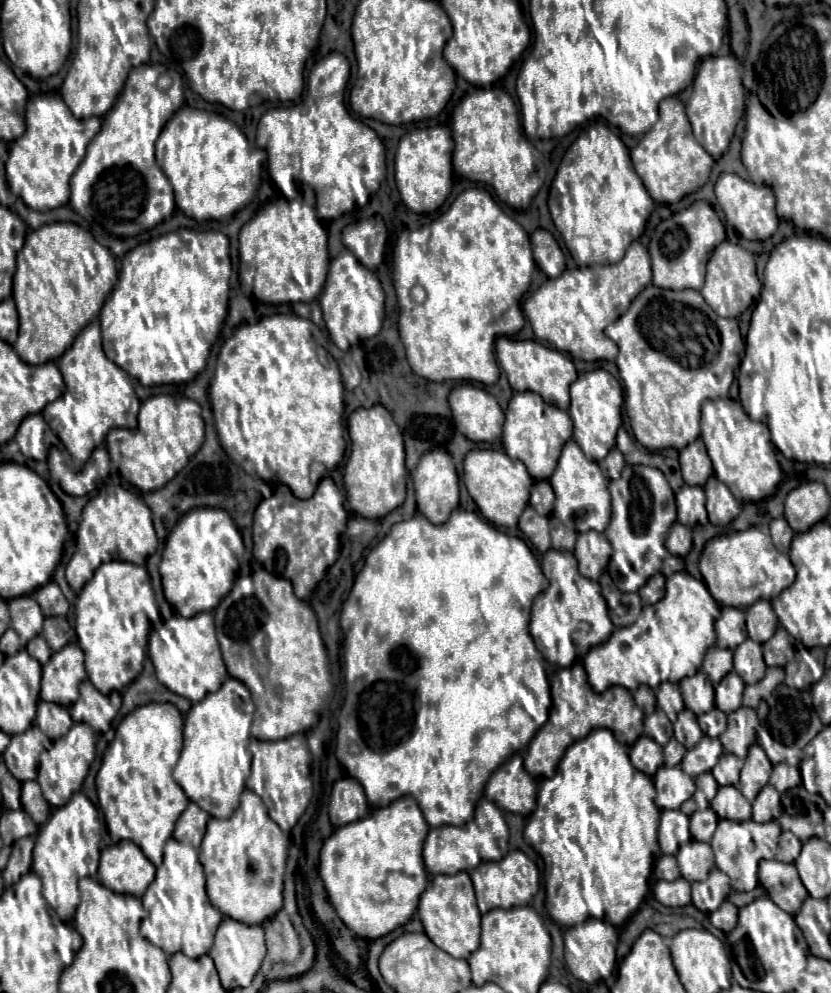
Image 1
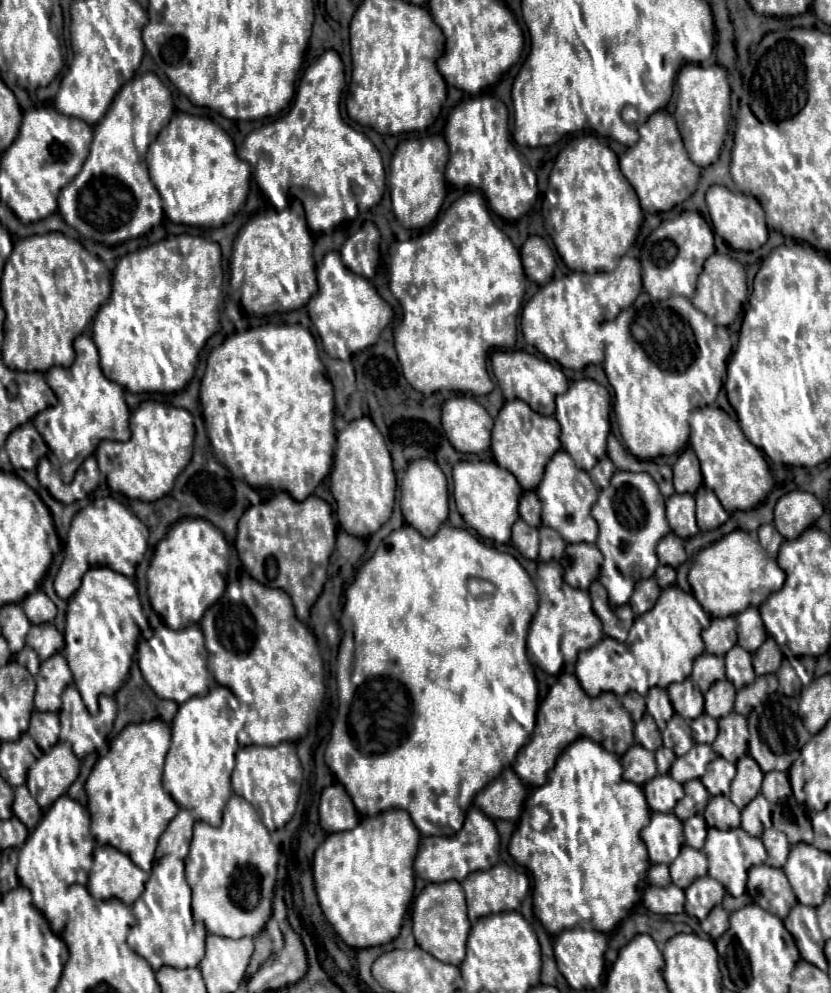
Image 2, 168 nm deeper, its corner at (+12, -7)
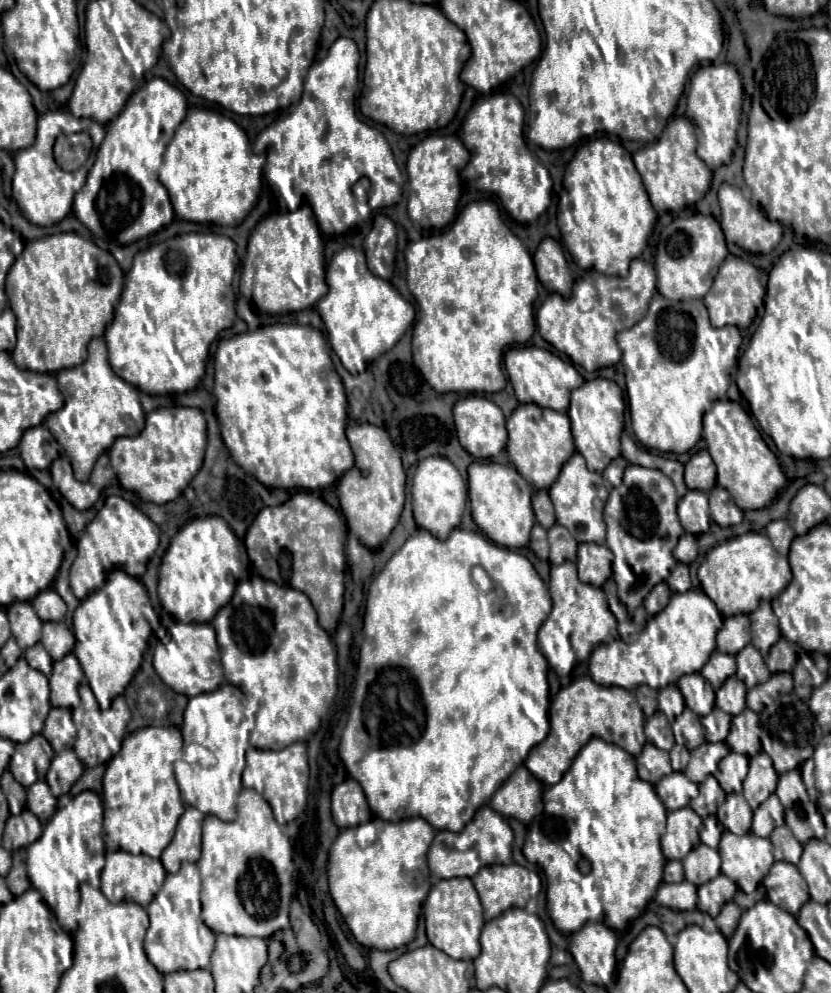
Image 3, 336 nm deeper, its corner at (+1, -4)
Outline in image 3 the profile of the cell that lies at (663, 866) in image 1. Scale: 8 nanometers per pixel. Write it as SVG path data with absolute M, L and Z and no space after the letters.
M669 860L669 862L665 864L663 882L679 883L683 878L685 878L685 876L683 876L683 866L681 866L681 862L677 862L677 860Z

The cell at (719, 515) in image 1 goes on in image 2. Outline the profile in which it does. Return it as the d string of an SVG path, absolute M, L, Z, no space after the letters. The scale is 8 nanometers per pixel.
M702 485L694 497L696 497L696 519L698 519L700 531L718 529L722 523L726 523L728 513L718 501L718 497L714 495L714 491Z

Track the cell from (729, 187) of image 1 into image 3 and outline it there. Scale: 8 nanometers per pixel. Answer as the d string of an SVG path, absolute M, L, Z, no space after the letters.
M723 184L719 188L719 204L721 204L721 228L725 232L727 242L737 244L739 248L753 254L769 254L781 240L781 224L771 222L761 210L753 208L751 202L743 196L737 186Z

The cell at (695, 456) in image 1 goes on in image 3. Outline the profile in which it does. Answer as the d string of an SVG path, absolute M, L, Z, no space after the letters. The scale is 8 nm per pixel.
M707 450L693 454L691 460L685 464L685 484L689 490L709 492L715 486L715 478L715 464Z

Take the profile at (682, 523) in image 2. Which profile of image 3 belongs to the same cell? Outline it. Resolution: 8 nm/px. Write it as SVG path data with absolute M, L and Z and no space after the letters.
M689 490L677 504L677 516L681 520L681 526L689 534L703 534L709 532L711 518L709 518L709 504L707 494Z

